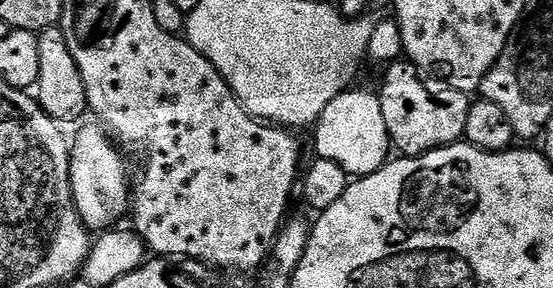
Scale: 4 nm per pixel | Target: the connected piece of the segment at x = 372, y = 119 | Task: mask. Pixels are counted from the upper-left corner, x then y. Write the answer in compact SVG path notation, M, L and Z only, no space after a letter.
M350 88L343 91L325 107L314 124L316 156L334 161L349 177L363 178L384 166L391 155L391 138L382 116L380 99L372 90Z

